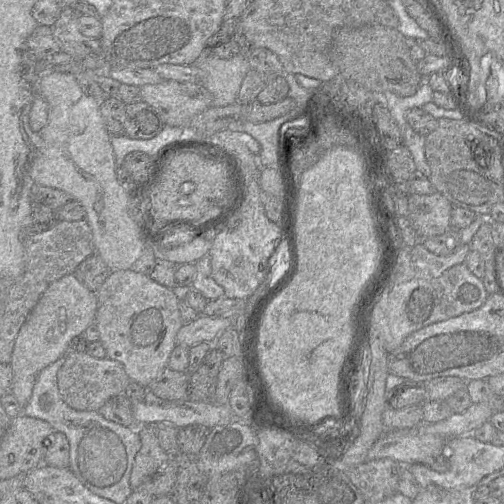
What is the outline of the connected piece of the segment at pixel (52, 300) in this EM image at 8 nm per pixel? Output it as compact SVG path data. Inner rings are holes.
M74 273L53 282L43 293L19 330L11 357L12 394L20 404L22 413L31 399L39 372L70 350L72 339L95 322L96 313L96 293L82 284Z

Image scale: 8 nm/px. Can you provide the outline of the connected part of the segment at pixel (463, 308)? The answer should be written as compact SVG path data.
M465 263L452 266L431 281L434 281L448 318L478 309L488 297L483 281Z

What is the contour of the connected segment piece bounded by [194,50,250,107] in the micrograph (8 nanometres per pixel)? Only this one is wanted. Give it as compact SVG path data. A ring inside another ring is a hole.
M204 50L194 65L205 74L203 86L211 93L213 106L229 106L237 102L243 79L250 70L246 56L219 58L205 54Z

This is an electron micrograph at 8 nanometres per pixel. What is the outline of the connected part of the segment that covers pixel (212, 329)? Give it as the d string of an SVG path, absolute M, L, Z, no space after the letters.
M200 315L196 320L183 325L176 336L176 345L191 348L206 342L213 344L228 328L234 326L234 319Z

